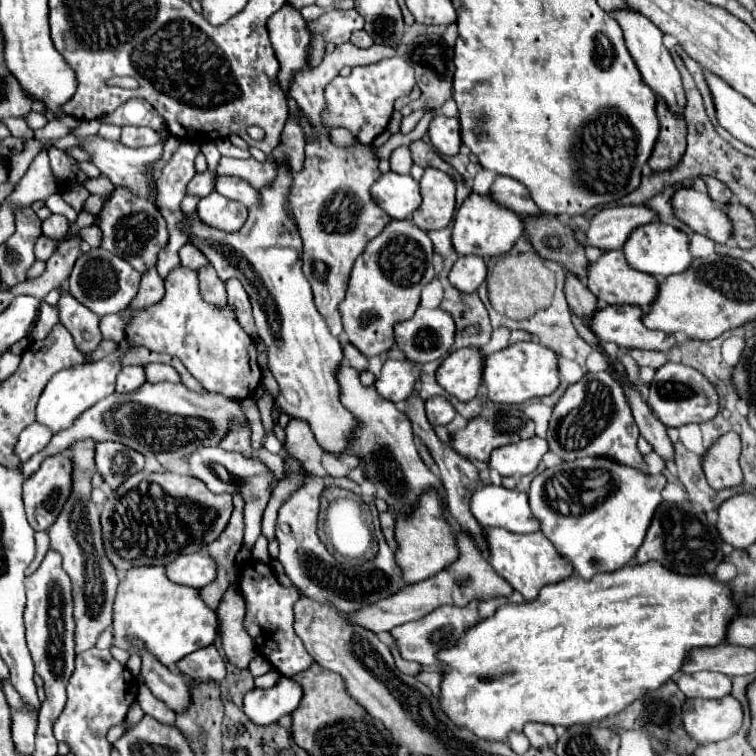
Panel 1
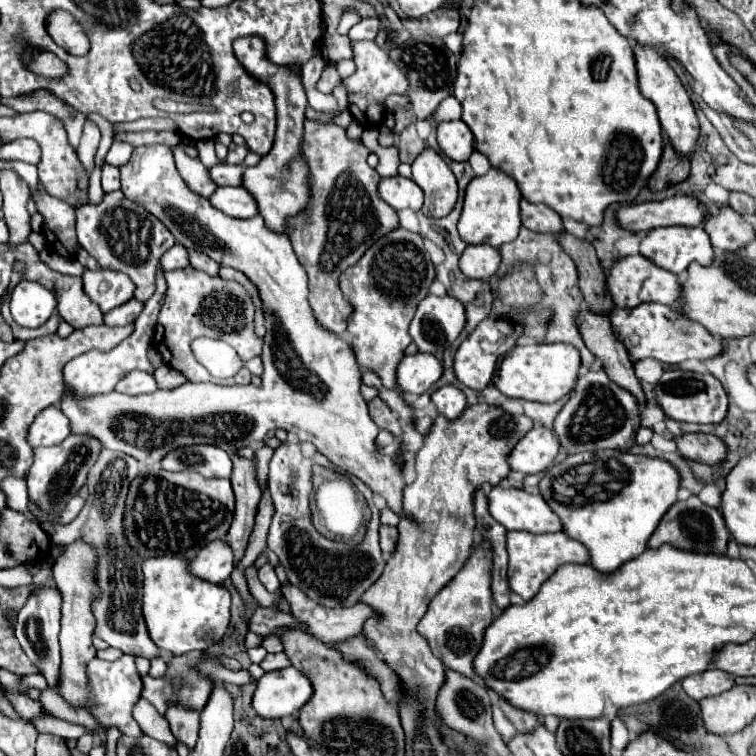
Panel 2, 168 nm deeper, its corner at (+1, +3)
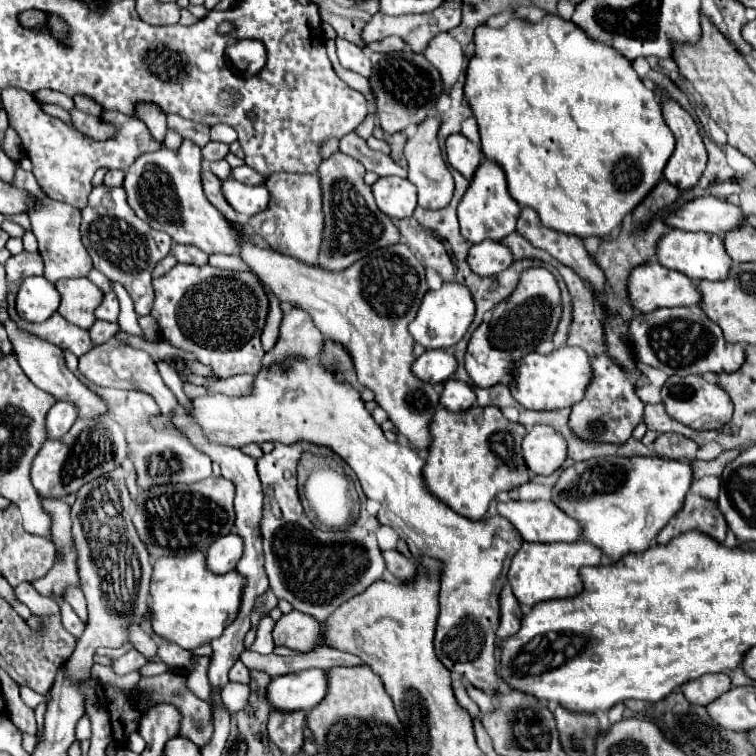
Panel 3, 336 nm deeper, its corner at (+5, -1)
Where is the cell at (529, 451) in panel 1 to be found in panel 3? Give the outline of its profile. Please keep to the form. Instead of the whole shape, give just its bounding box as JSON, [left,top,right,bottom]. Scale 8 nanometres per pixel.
[522,425,566,475]

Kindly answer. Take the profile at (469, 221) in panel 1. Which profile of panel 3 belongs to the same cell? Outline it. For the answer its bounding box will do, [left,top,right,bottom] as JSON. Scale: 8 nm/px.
[458,161,520,243]

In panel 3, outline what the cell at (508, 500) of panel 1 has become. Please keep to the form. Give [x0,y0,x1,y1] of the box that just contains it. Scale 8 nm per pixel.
[498,501,582,541]

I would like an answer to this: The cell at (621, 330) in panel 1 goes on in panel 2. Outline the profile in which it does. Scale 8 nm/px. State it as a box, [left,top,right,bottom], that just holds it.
[610,303,724,365]

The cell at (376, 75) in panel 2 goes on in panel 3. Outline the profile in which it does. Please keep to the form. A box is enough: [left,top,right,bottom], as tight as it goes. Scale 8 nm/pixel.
[336,37,372,77]

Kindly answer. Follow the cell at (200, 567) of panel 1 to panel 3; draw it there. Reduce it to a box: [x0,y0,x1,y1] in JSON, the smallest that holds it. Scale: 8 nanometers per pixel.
[206,533,242,575]

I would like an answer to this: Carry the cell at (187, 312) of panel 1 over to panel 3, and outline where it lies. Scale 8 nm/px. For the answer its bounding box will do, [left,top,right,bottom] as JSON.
[150,263,268,381]

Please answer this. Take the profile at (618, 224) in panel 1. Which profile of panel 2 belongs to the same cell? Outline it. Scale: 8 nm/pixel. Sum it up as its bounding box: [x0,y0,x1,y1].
[618,197,708,231]

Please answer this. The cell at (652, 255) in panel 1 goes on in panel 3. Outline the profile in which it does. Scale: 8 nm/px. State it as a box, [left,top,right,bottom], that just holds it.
[658,229,732,281]

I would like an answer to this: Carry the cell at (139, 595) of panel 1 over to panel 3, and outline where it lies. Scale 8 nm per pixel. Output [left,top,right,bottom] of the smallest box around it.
[150,551,244,649]

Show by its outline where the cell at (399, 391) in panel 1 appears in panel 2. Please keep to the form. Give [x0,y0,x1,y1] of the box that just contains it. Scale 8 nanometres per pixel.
[398,353,442,395]

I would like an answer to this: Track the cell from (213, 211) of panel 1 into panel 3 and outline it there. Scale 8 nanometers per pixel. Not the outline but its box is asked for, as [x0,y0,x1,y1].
[222,179,268,217]

